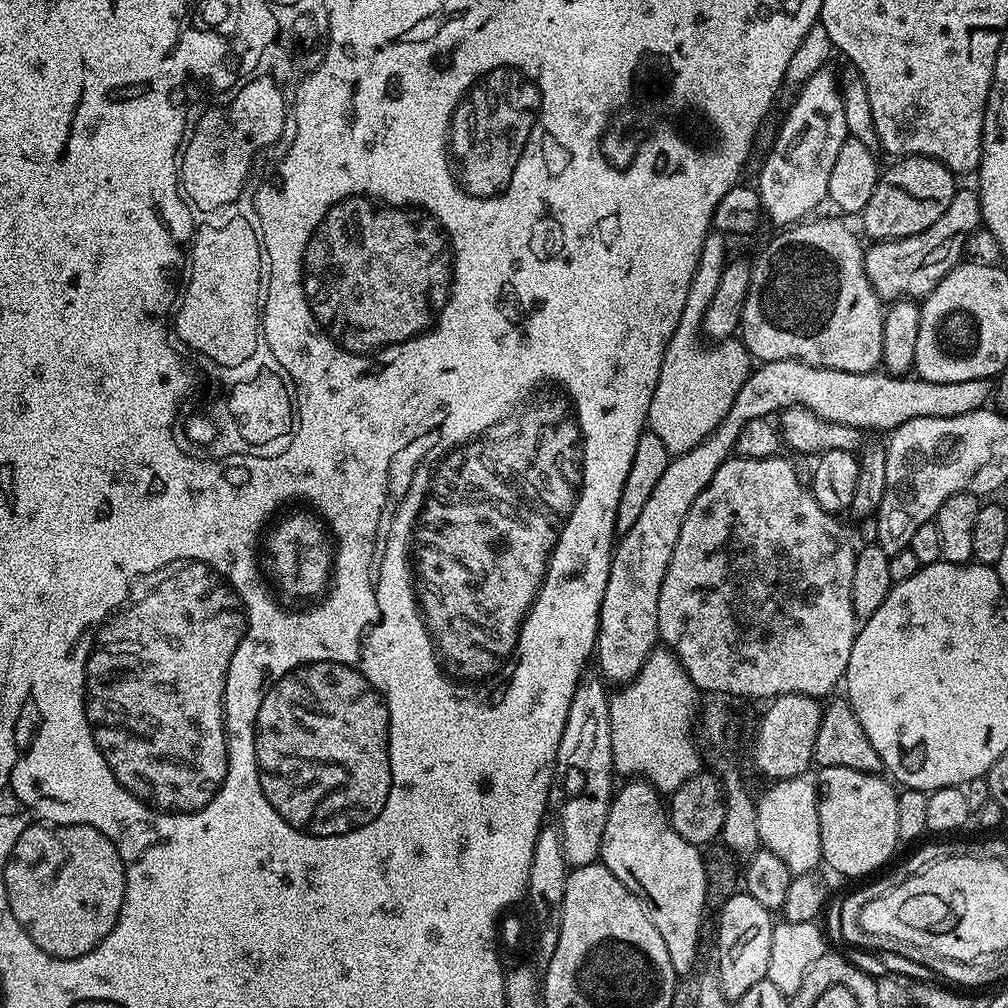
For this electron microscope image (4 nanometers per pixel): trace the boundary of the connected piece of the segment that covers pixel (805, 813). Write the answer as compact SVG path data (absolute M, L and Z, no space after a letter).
M805 774L789 780L777 780L767 785L764 797L759 797L758 834L760 843L774 853L793 874L812 874L822 864L822 838L818 830L818 780L815 775Z

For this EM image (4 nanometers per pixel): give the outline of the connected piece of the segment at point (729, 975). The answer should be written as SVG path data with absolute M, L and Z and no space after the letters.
M737 890L718 908L720 921L716 924L716 969L714 975L720 983L722 994L735 1002L768 975L770 966L770 942L772 941L773 913L762 902L750 898L750 894Z

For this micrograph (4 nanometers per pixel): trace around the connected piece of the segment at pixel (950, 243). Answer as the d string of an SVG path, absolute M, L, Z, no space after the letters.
M961 187L956 197L950 202L946 214L934 222L934 226L926 226L922 234L910 234L897 240L882 240L867 245L864 254L864 269L880 295L881 301L907 300L929 296L946 278L951 268L961 263L964 247L968 244L968 235L977 227L981 227L980 193Z

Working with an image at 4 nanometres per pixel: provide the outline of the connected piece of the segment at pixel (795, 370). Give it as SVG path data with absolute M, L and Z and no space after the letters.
M765 360L753 367L746 382L742 382L742 390L734 394L734 402L726 418L722 418L720 425L698 446L669 459L666 471L662 473L658 486L654 486L642 515L628 532L619 537L600 607L600 632L596 635L594 653L595 663L600 663L599 675L605 681L613 680L616 686L623 686L637 676L646 658L657 647L660 635L658 594L662 590L662 578L666 578L678 534L682 534L682 522L690 506L694 506L694 498L698 498L710 478L714 478L718 466L733 455L740 431L747 424L771 417L771 412L780 414L787 408L800 405L832 424L861 430L873 428L876 432L888 434L902 426L902 422L910 422L910 418L954 418L958 414L970 414L985 407L993 392L993 381L982 378L974 378L970 382L930 382L908 374L889 376L883 370L850 374L844 370L810 366L801 360Z

